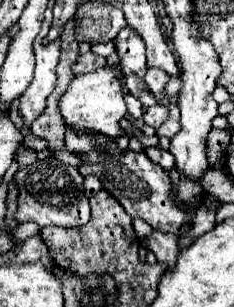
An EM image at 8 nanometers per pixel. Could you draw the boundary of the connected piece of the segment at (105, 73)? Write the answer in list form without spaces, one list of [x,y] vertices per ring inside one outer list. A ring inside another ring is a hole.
[[[119,62],[113,66],[103,66],[89,74],[75,76],[73,82],[69,84],[67,92],[59,100],[63,122],[67,126],[77,128],[79,132],[101,132],[101,134],[107,134],[113,138],[123,136],[125,130],[121,128],[119,122],[127,116],[125,96],[129,94],[129,90],[127,90],[125,80],[127,80],[127,76]]]

